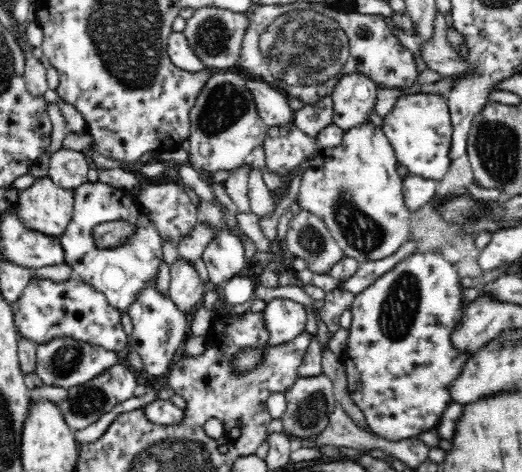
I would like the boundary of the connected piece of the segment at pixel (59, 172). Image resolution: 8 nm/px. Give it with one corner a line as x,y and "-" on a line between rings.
62,147
50,158
48,178
60,188
73,190
89,182
89,169
90,164
84,153

